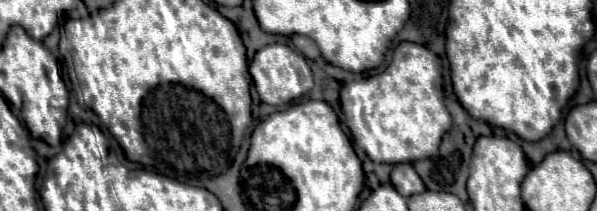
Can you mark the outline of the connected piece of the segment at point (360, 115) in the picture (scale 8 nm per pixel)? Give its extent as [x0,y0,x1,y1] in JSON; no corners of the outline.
[340,42,452,164]

